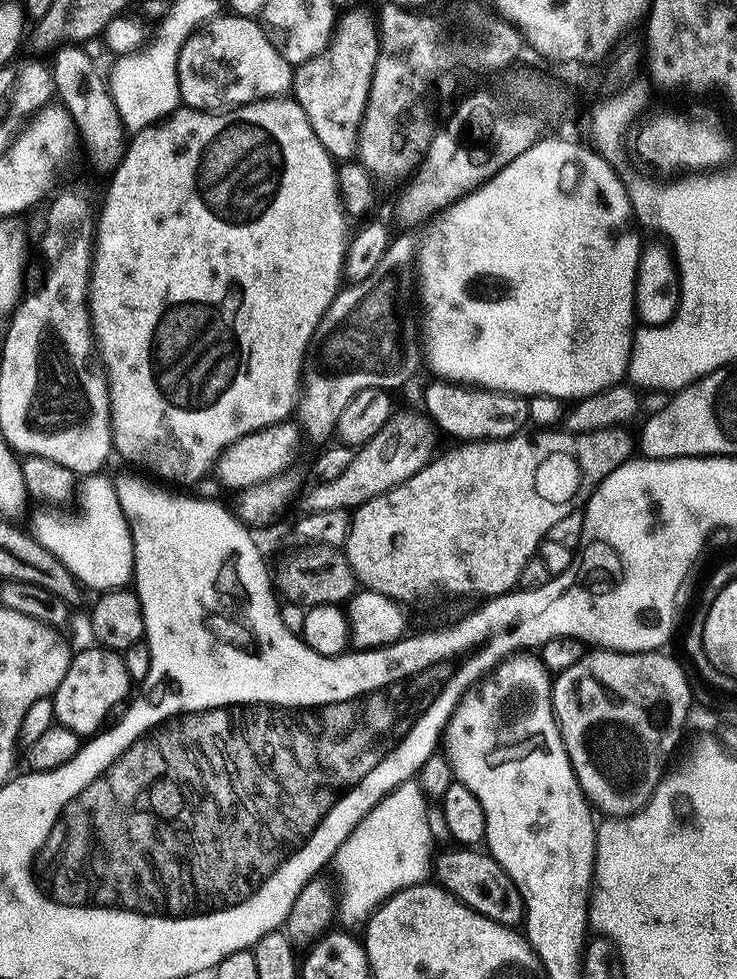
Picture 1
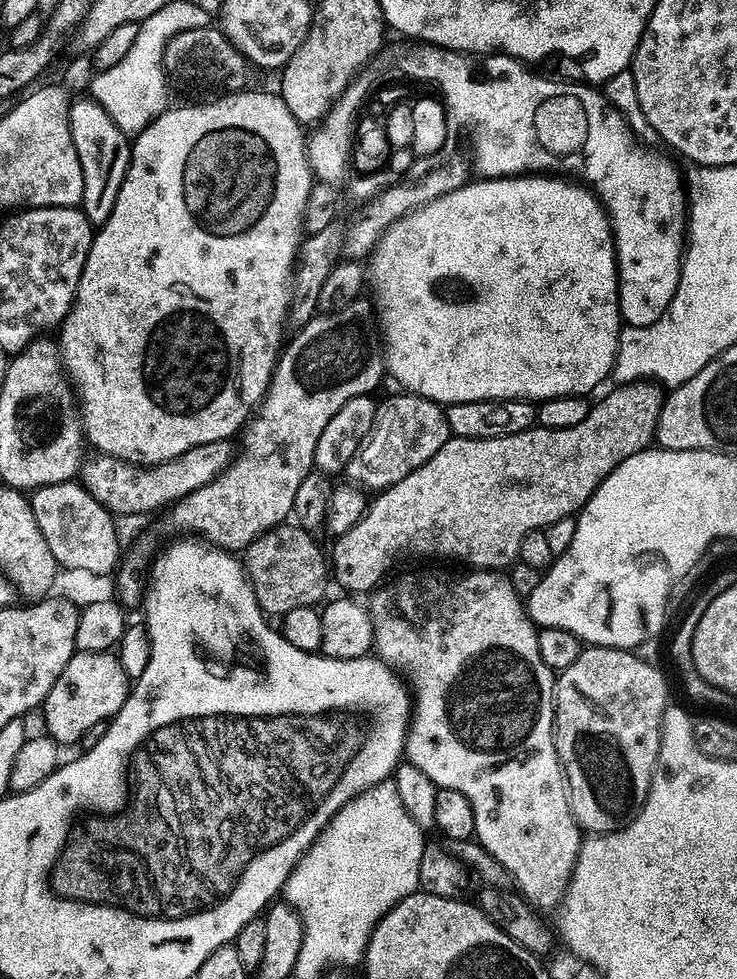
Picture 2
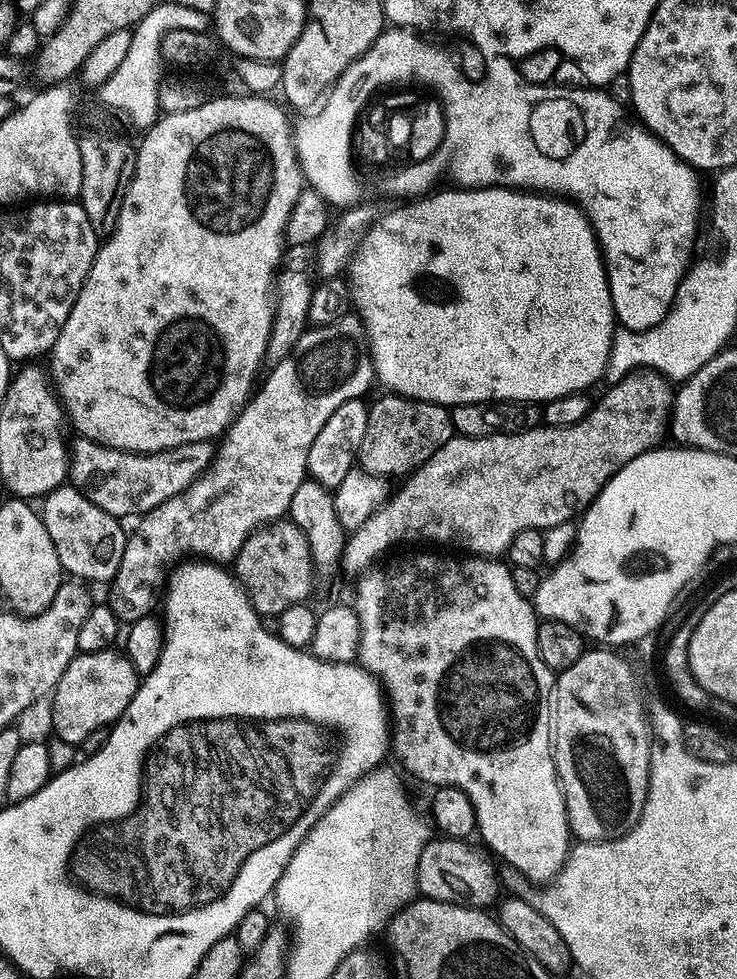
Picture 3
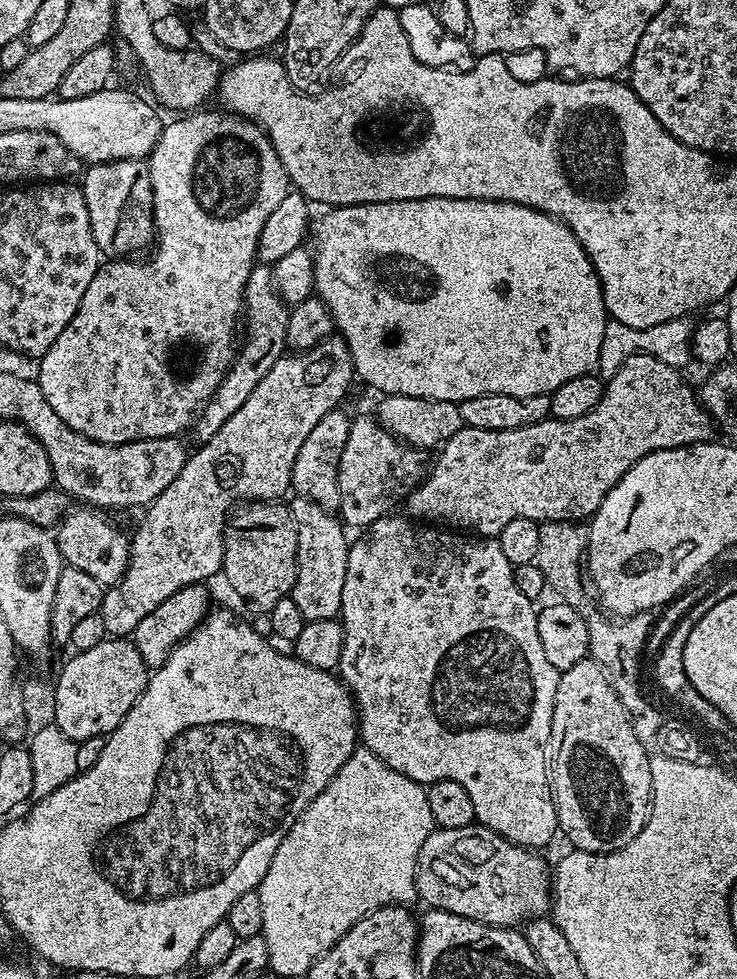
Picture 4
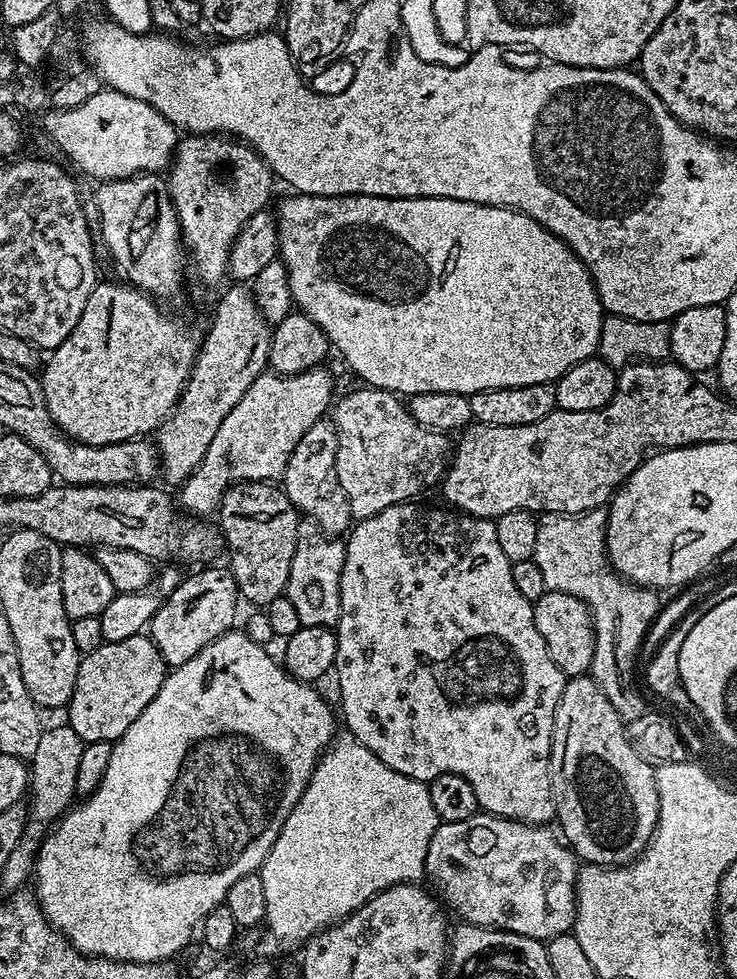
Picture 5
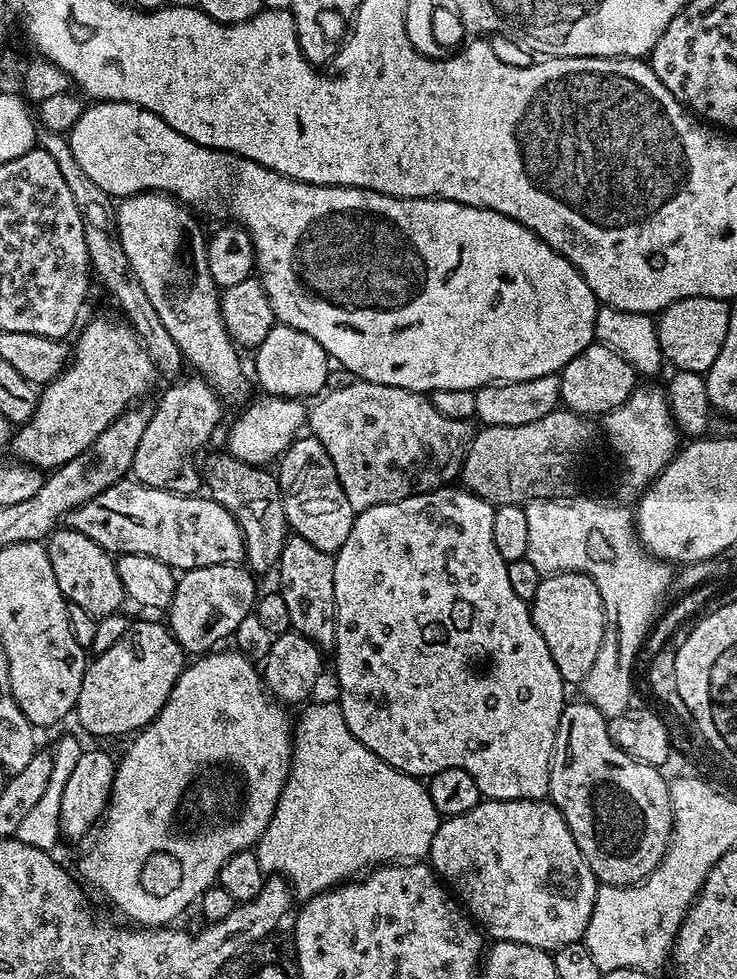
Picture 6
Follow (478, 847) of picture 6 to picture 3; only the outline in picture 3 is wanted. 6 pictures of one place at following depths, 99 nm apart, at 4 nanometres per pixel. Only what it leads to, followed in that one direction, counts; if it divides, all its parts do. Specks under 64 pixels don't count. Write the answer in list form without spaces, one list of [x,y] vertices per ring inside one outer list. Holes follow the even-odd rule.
[[[429,839],[418,858],[416,887],[419,895],[430,900],[445,900],[448,904],[487,909],[487,904],[496,896],[496,868],[492,865],[493,857],[484,852],[479,852],[468,840]]]

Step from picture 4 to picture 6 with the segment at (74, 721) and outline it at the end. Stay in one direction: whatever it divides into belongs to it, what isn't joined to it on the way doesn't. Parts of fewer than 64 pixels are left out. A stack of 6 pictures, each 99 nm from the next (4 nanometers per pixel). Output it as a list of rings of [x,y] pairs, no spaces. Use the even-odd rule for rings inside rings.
[[[140,620],[136,624],[135,621],[119,635],[84,669],[74,717],[92,736],[127,737],[146,727],[164,709],[186,667],[186,653],[167,623]]]

